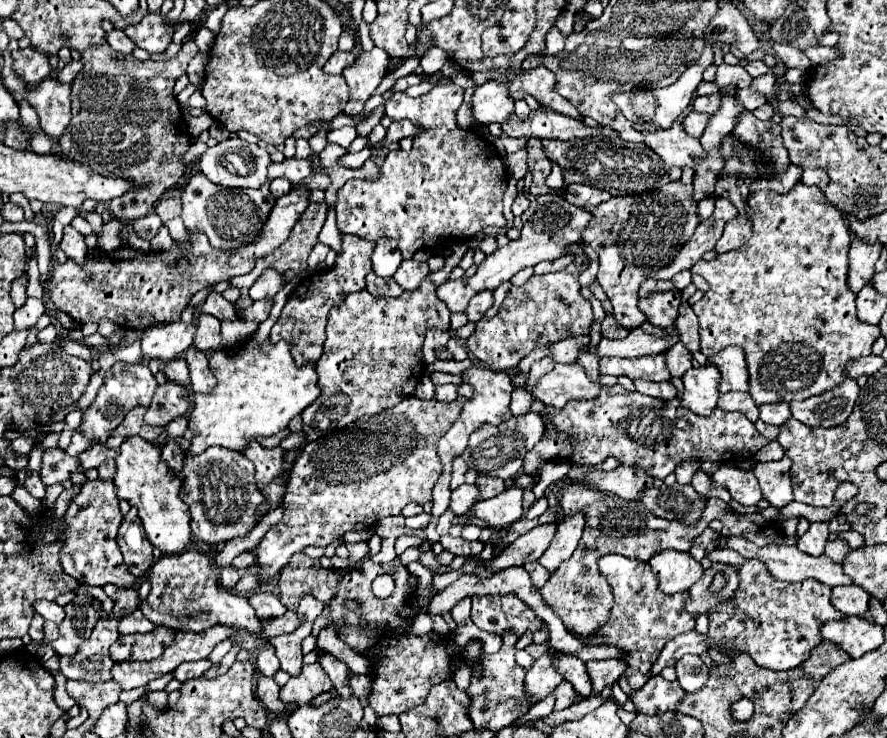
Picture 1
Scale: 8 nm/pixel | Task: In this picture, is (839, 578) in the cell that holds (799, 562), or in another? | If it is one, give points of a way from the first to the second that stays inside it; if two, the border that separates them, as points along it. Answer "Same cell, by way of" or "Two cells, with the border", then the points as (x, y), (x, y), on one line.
Same cell, by way of (819, 569)

